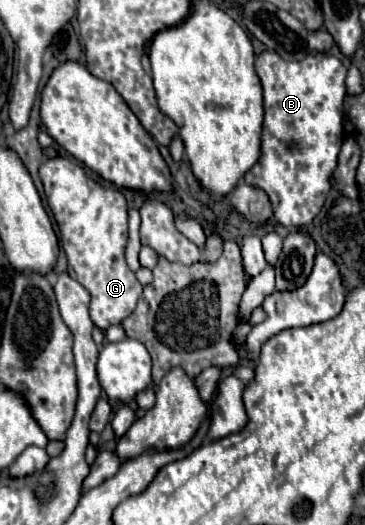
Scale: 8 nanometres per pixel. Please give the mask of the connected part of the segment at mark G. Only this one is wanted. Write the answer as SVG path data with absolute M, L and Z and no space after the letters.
M62 156L46 160L40 166L40 178L44 184L48 206L60 230L60 242L68 260L68 274L90 292L90 318L94 326L106 330L112 324L120 324L136 308L136 302L142 296L142 284L136 280L134 272L124 260L124 248L128 240L128 206L124 194L116 188L102 186L100 182L90 178L80 164Z

